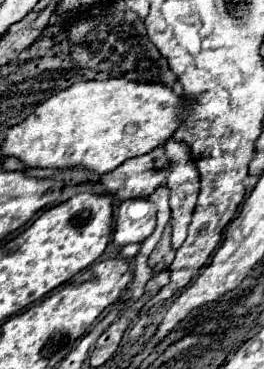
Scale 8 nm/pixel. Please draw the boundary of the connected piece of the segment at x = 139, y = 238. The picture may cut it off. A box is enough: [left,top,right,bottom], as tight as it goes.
[114,199,158,245]

